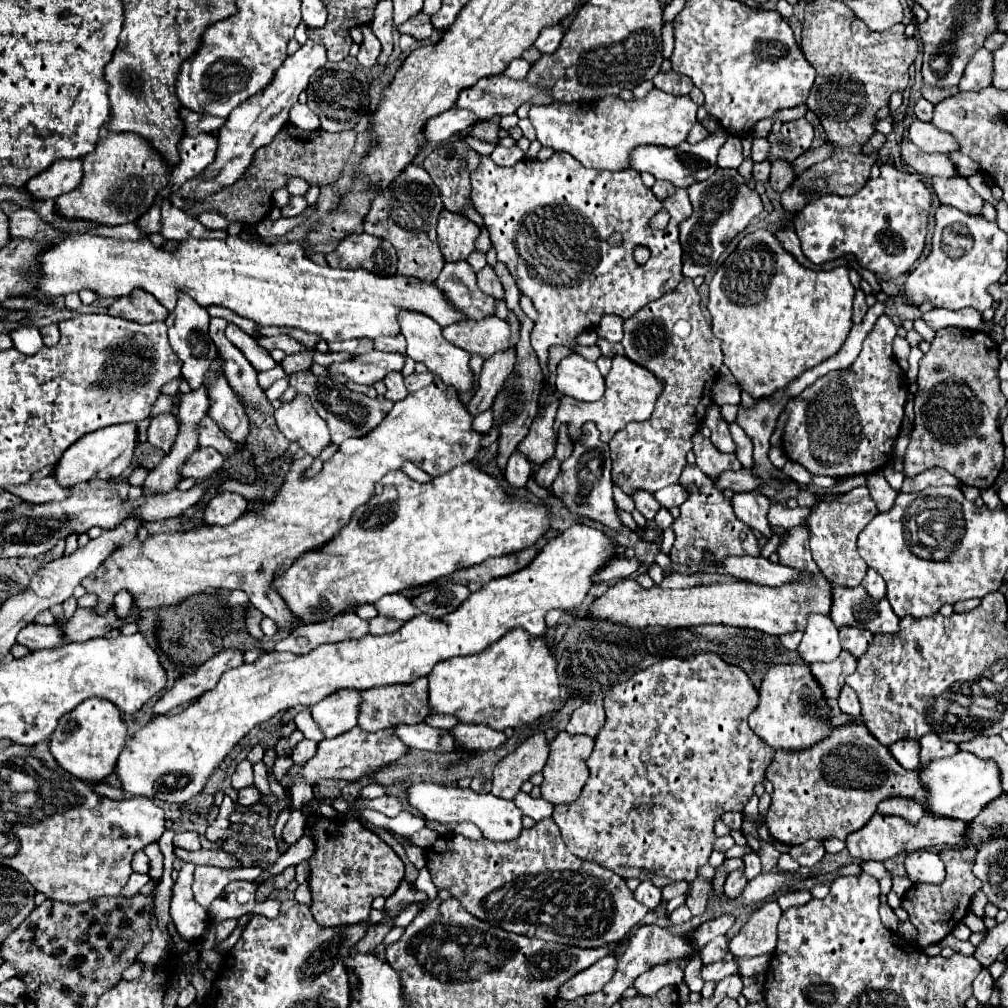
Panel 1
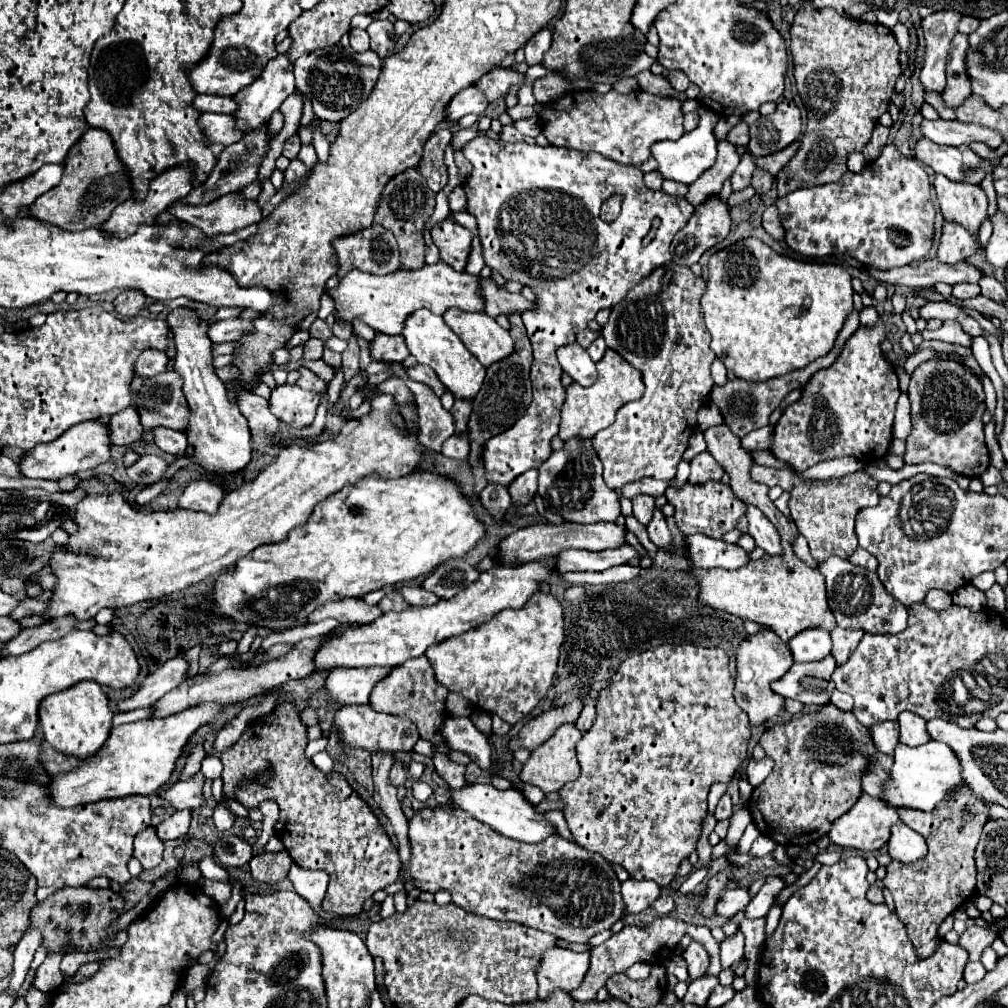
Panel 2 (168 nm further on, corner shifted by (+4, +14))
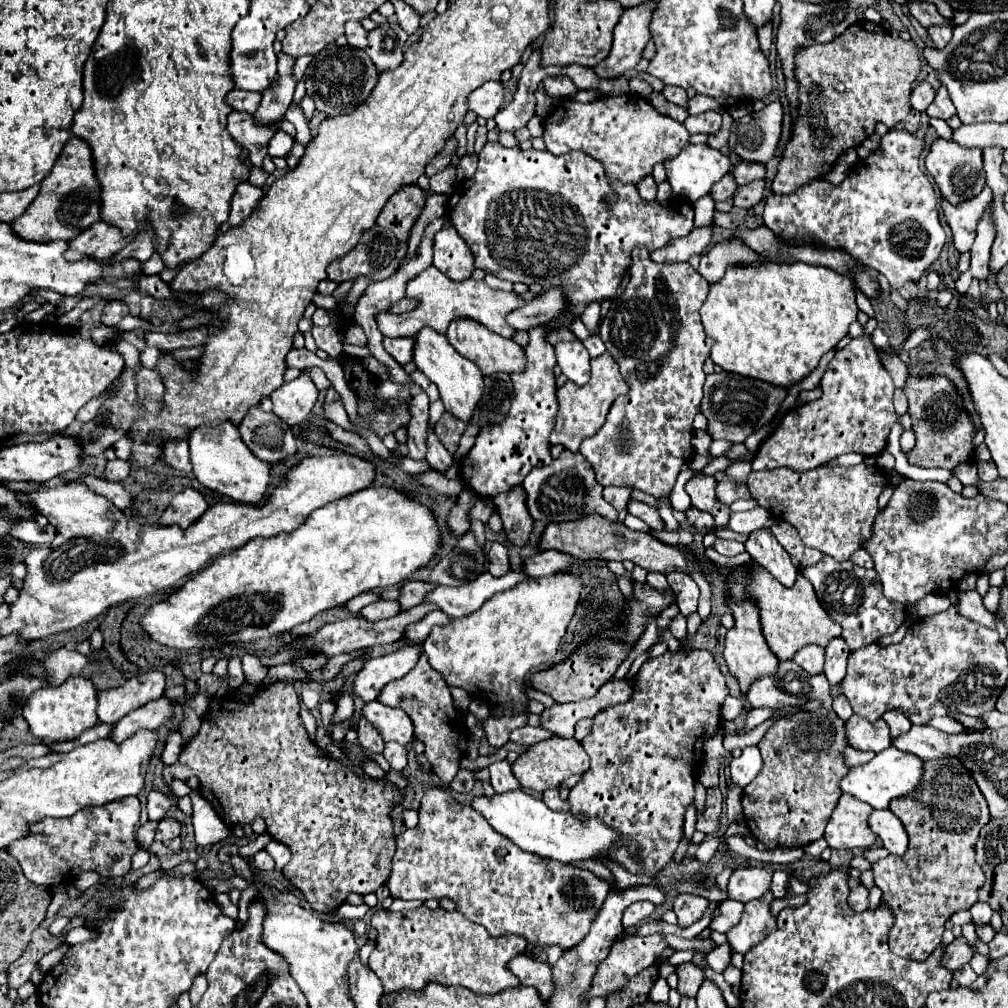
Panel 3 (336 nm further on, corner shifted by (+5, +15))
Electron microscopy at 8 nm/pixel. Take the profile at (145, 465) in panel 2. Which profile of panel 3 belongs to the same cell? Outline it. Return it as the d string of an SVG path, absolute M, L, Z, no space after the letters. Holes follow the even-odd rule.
M111 460L105 466L103 478L109 480L109 482L121 482L123 478L129 476L129 470L131 470L131 466L125 460Z

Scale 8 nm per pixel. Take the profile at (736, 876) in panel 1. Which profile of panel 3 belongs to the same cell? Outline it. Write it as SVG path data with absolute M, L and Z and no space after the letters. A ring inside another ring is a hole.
M679 894L673 902L673 912L677 914L677 924L681 928L691 926L693 922L697 922L705 908L707 908L709 900L701 898L701 896L691 896L691 894Z

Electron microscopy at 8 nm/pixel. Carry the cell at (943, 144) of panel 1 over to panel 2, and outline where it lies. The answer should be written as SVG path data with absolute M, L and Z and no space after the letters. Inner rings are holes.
M922 119L920 131L924 137L932 139L934 143L952 145L952 147L968 145L970 141L980 141L980 143L986 143L988 147L996 149L1002 143L1002 141L998 141L996 133L990 133L990 129L982 129L980 125L974 125L974 123L960 123L956 119L954 121Z

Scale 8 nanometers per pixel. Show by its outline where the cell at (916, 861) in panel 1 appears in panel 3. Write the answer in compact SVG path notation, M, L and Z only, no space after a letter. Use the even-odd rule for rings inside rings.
M873 810L869 814L869 828L879 836L879 840L883 842L883 846L891 852L901 856L907 850L909 838L907 832L901 824L901 820L889 812L889 810Z

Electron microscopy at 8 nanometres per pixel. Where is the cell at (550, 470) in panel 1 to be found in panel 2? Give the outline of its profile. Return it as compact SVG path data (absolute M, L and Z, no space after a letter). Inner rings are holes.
M530 469L510 483L512 501L524 505L536 495L536 489L538 489L538 469Z

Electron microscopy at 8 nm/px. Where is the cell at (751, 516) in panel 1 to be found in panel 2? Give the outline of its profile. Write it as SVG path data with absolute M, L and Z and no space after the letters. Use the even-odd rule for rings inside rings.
M748 505L746 517L750 523L748 535L752 535L756 539L756 545L762 547L768 555L778 555L780 553L780 537L778 537L778 531L774 529L774 525L762 515L762 511L756 505Z

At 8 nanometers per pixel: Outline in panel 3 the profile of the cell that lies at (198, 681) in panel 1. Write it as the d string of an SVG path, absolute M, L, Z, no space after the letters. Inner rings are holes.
M147 672L131 678L119 688L97 694L97 716L101 724L115 724L131 710L163 696L165 676L161 672Z

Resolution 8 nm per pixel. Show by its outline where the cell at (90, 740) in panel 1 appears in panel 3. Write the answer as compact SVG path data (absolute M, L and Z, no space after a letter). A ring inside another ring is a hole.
M71 676L65 684L57 688L39 688L29 696L27 704L23 706L23 718L29 724L29 732L43 740L43 742L65 742L75 740L87 728L97 724L97 692L89 678Z

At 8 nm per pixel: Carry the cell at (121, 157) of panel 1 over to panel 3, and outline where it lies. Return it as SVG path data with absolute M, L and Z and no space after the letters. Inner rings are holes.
M71 136L61 150L53 170L41 182L37 198L29 204L29 208L11 222L13 232L29 242L53 242L53 240L73 240L81 234L89 224L99 222L99 194L101 186L97 184L93 170L93 156L87 142Z

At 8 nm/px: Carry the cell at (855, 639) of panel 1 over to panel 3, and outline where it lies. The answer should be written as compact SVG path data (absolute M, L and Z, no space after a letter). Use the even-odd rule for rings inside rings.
M837 638L829 642L829 646L825 648L825 678L829 680L829 684L839 684L845 678L849 654L851 652L845 640Z

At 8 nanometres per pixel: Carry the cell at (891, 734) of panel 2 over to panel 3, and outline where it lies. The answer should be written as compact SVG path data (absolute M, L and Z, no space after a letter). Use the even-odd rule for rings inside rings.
M853 714L845 722L845 738L847 738L847 744L857 750L881 752L891 746L891 734L883 720L877 720L871 724L869 720L857 714Z

